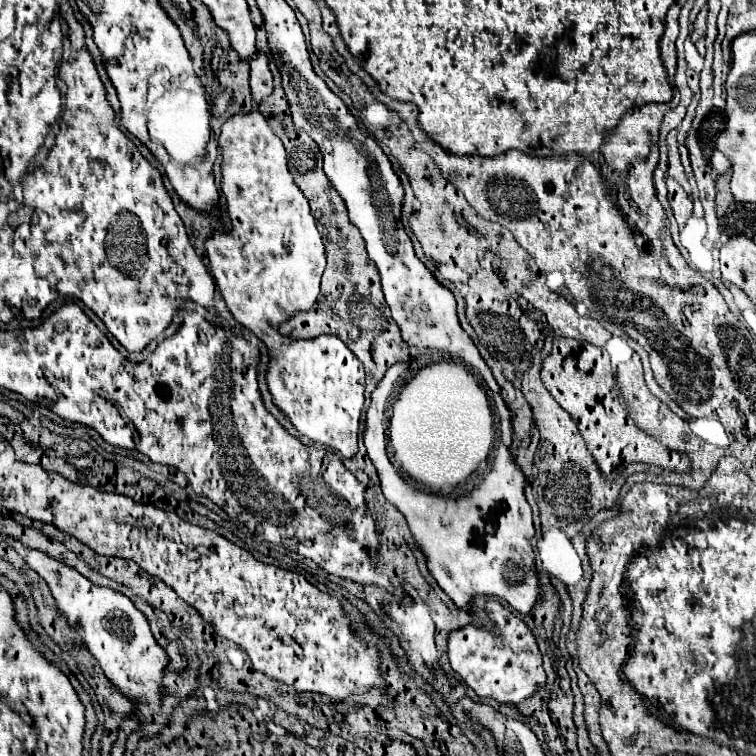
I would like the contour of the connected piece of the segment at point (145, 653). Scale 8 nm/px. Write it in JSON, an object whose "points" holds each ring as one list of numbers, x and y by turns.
{"points":[[14,540,14,550,26,560,26,564,36,570,50,586,52,596,58,602,60,612,68,618,68,624,76,628,90,654,98,660,106,676,126,694,136,698,138,702,146,704,148,710,142,710,138,718,126,718,118,738,128,740,130,732,140,730,140,722,152,722,154,714,160,712,160,702,162,702,162,672,170,662,170,656,166,650,156,642,148,618,132,604,128,596,122,592,102,588,92,584,88,578,84,578,78,570,50,558,48,554,40,550,32,550,24,546,20,540]]}

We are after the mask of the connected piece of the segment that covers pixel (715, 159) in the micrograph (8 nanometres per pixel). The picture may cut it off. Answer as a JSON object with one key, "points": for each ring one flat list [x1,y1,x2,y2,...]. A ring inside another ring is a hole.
{"points":[[714,150,714,154,712,154,712,170,714,170,714,174,724,174,726,170,730,168,730,160,722,154,722,152,718,152,718,150]]}

